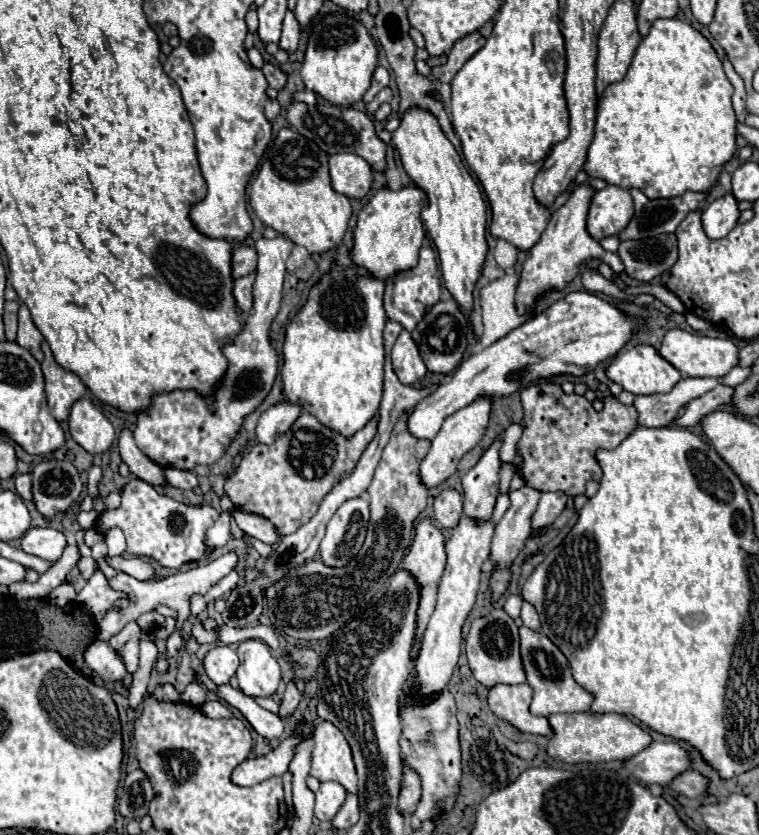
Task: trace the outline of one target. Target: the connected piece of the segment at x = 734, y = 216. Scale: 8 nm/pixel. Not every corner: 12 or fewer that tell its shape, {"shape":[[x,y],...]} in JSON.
{"shape":[[729,192],[703,210],[709,238],[725,238],[739,220]]}

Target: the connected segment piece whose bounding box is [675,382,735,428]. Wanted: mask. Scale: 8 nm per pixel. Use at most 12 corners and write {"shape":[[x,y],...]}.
{"shape":[[717,384],[691,400],[677,426],[691,428],[705,414],[733,406],[735,388]]}

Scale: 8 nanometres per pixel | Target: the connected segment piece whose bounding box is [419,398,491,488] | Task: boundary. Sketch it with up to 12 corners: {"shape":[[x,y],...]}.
{"shape":[[491,400],[445,418],[419,466],[427,488],[455,474],[485,434]]}

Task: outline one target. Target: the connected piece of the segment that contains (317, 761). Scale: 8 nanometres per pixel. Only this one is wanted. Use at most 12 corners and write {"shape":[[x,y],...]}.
{"shape":[[317,724],[309,774],[357,792],[353,754],[335,724]]}

